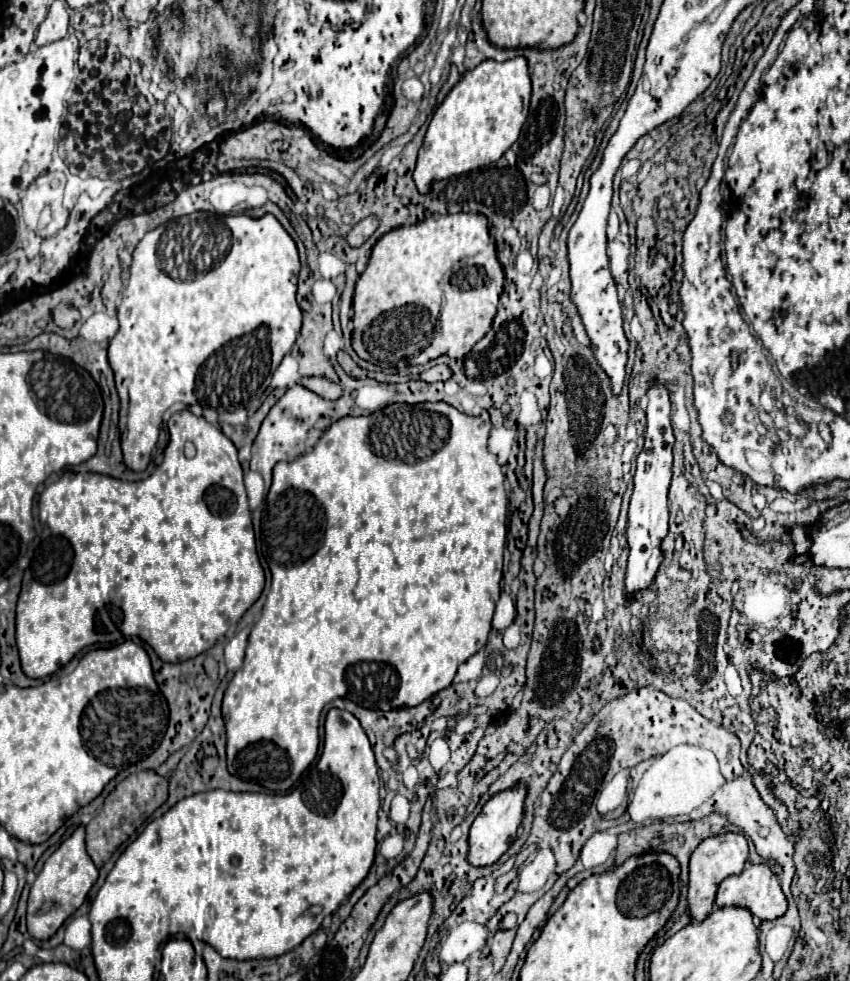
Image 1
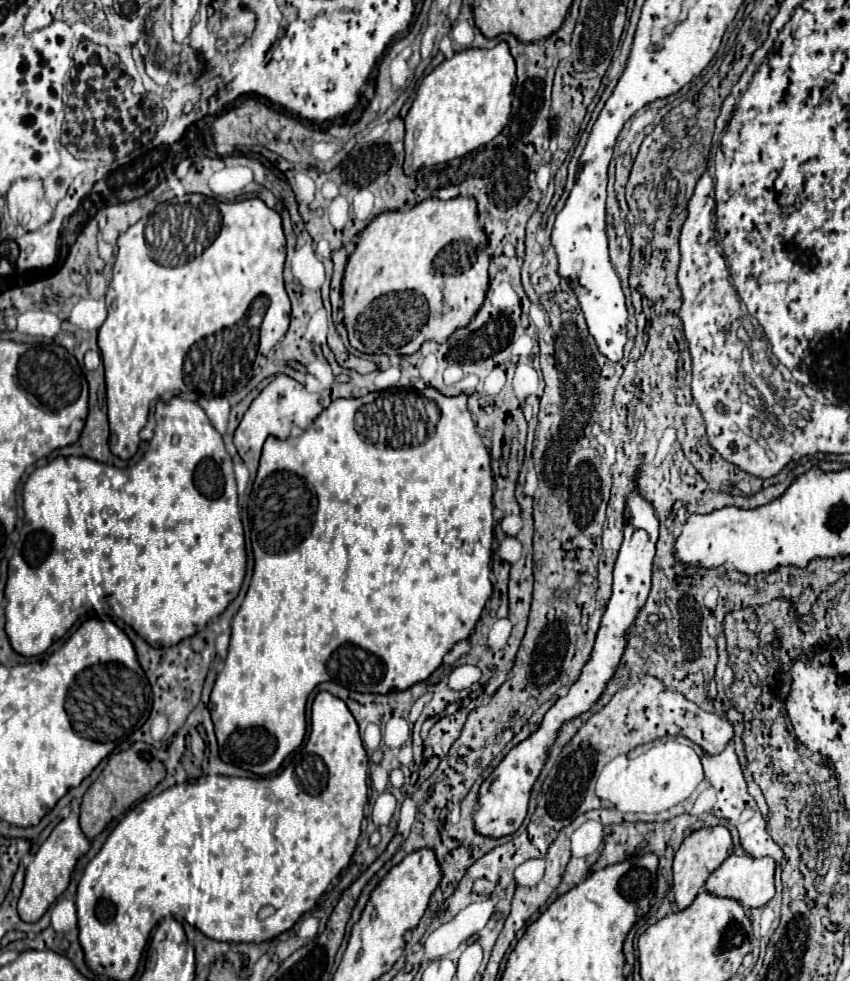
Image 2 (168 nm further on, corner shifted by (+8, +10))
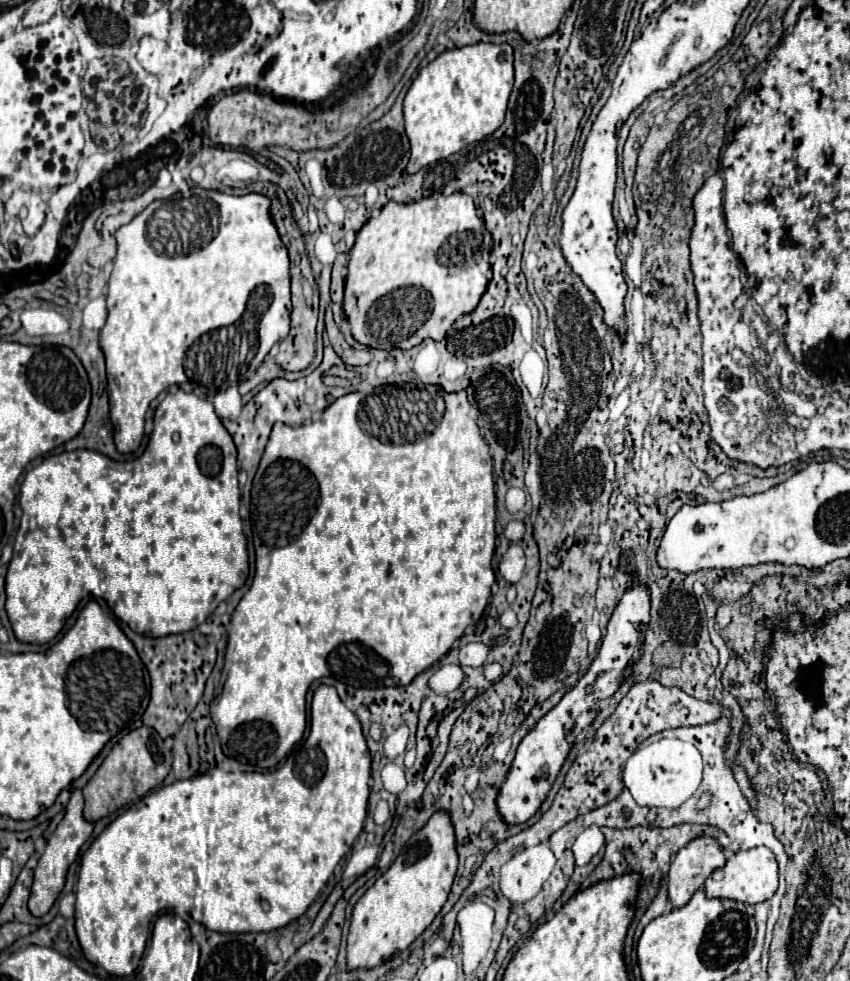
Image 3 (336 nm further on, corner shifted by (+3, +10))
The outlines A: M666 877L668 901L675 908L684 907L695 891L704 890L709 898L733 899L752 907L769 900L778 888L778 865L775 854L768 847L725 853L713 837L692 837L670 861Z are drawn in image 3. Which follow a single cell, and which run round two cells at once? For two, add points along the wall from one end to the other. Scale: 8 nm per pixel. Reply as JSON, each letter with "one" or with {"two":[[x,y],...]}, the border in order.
{"A":{"two":[[727,855],[724,863],[704,881],[703,888]]}}

